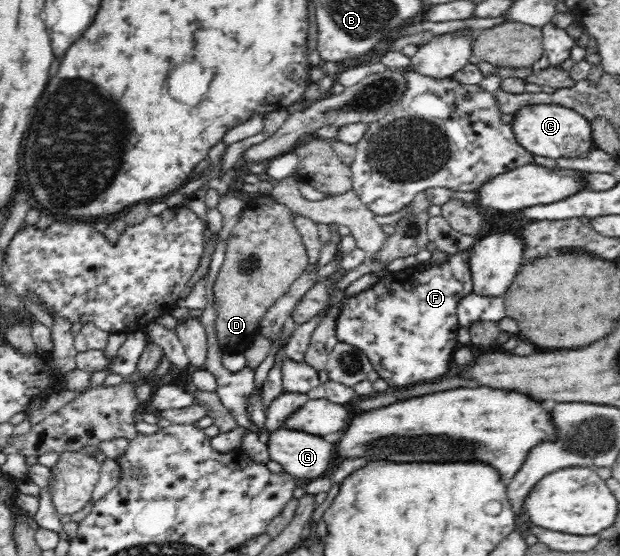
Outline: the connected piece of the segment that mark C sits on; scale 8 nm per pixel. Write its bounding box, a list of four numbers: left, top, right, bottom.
[510,104,593,159]

